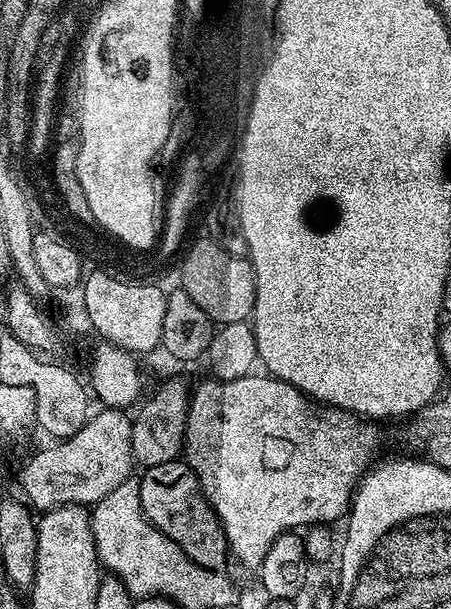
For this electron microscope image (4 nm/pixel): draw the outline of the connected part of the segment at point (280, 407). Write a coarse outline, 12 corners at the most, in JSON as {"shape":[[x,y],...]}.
{"shape":[[207,379],[183,456],[231,560],[347,514],[379,424]]}

